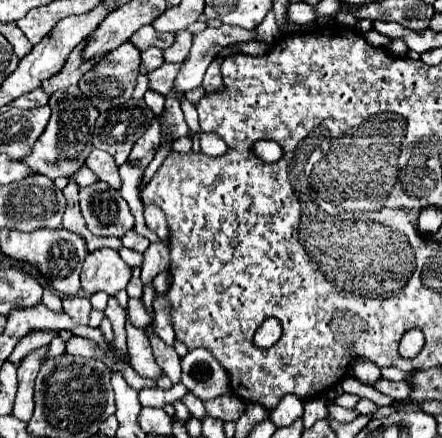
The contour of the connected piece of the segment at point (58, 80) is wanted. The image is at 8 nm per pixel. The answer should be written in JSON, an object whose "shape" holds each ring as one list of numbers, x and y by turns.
{"shape":[[75,48,71,54,69,54,69,60,65,62,63,70,51,78,47,78,41,88,47,92,47,94,53,94,57,90,63,90,63,88,69,88,73,84,79,82,79,78,89,72,99,60,83,60,83,52,81,48]]}

